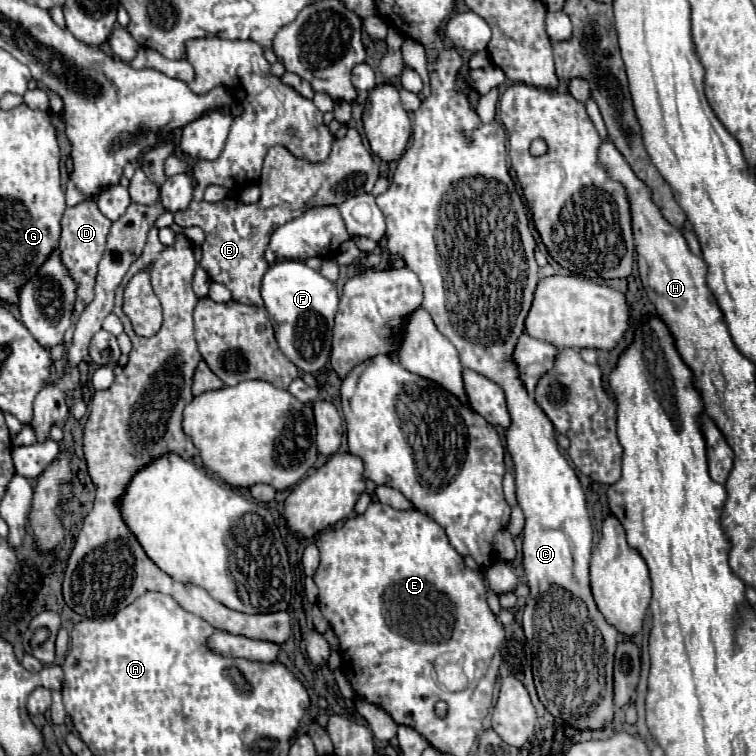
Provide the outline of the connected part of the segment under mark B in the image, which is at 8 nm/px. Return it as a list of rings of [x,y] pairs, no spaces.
[[[349,128],[343,140],[333,142],[329,158],[317,164],[295,158],[285,146],[273,146],[265,156],[263,174],[259,178],[259,202],[245,204],[239,202],[239,198],[225,198],[219,202],[193,200],[187,210],[175,214],[175,224],[181,228],[201,226],[205,232],[205,242],[201,246],[201,268],[213,282],[227,286],[235,302],[263,306],[259,288],[261,278],[269,268],[263,256],[269,236],[281,224],[299,218],[315,206],[339,206],[357,194],[371,192],[377,178],[379,170],[369,148],[363,146],[359,132],[355,128]]]

